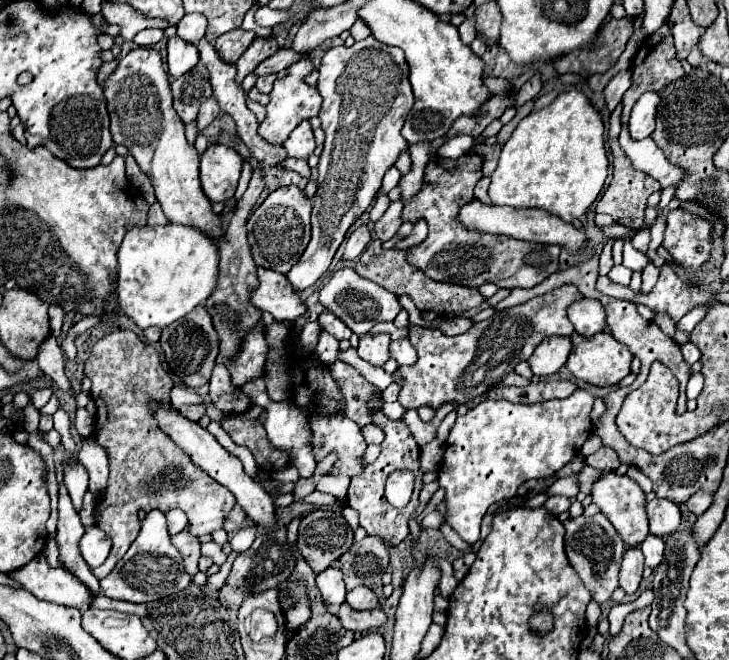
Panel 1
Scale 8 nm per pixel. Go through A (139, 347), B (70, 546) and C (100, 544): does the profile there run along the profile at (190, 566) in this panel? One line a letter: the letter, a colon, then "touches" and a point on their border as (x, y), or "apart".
A: touches (191, 533)
B: apart
C: apart

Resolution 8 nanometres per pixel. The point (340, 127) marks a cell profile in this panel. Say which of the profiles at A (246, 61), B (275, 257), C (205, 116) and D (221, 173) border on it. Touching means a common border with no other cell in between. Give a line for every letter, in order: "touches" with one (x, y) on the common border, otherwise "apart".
A: apart
B: touches (310, 236)
C: apart
D: apart

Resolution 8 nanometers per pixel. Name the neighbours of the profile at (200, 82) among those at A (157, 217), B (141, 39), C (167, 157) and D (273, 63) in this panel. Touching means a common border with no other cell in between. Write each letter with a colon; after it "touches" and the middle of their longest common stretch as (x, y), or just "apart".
A: apart
B: apart
C: touches (173, 104)
D: apart

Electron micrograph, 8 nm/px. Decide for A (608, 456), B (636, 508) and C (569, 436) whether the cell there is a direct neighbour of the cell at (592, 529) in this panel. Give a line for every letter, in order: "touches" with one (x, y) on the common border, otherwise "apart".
A: apart
B: touches (614, 528)
C: apart

